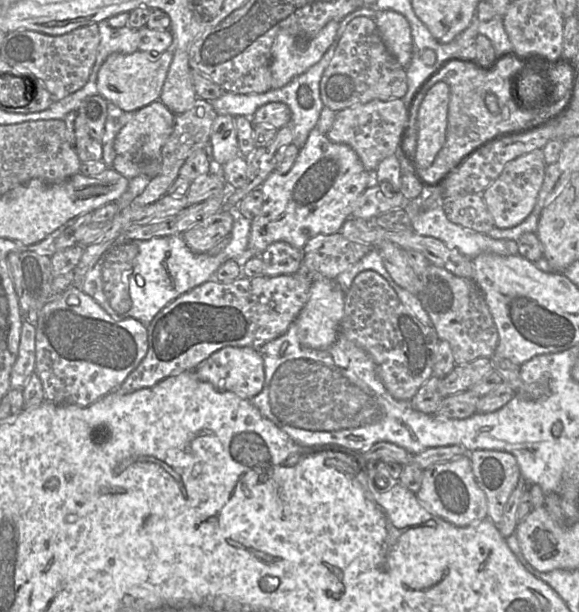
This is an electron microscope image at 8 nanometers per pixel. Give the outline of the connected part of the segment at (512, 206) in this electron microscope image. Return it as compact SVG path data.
M542 149L533 150L508 162L500 175L482 192L486 207L497 228L512 228L533 211L543 184L546 163Z

